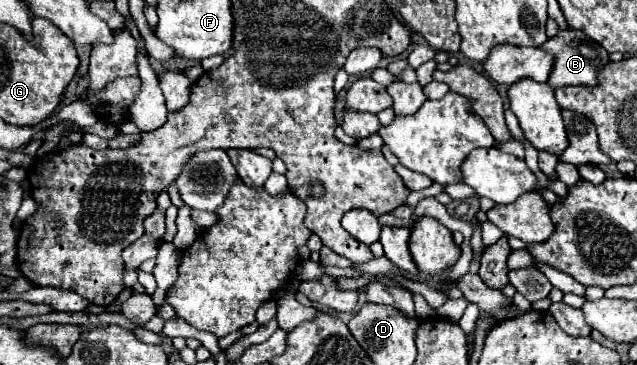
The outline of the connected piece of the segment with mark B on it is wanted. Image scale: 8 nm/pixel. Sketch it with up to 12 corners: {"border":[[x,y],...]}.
{"border":[[559,29],[547,81],[597,85],[609,53],[577,29]]}

